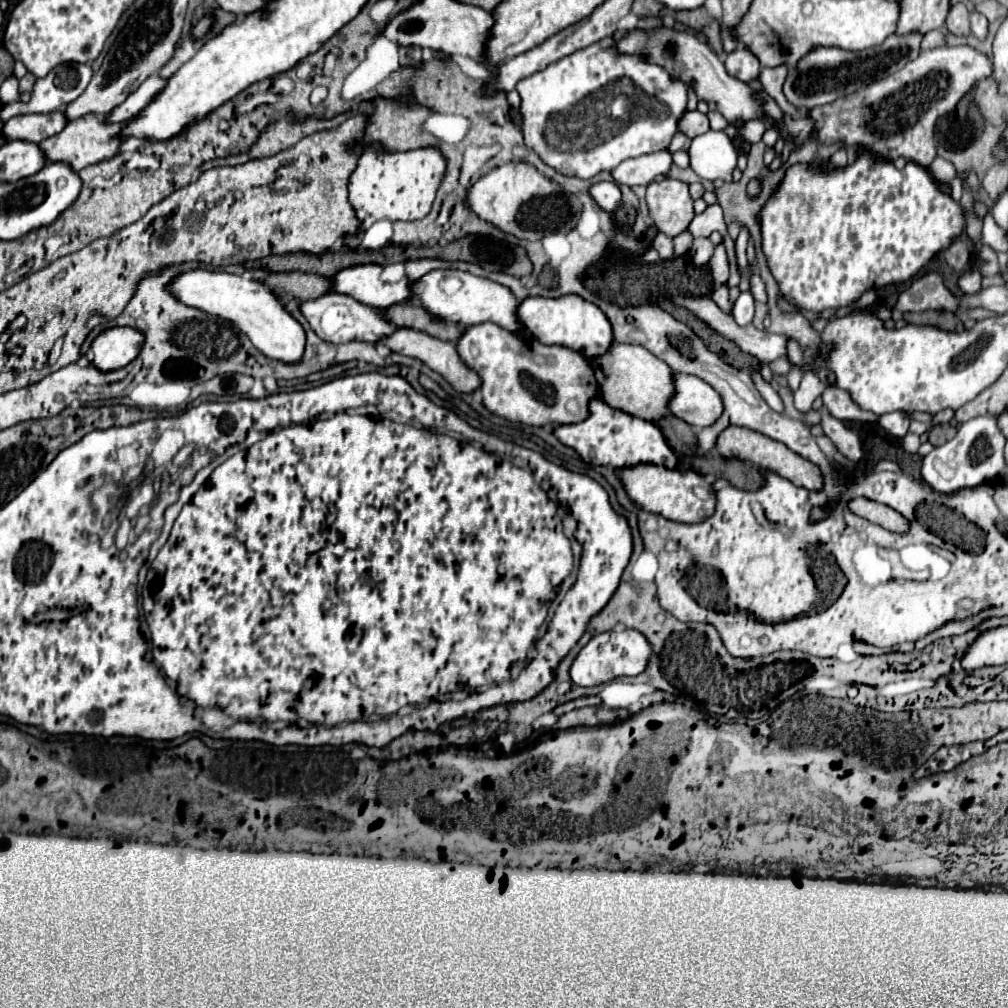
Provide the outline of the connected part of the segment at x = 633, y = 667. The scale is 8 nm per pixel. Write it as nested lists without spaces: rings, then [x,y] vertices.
[[[636,629],[606,631],[600,635],[594,635],[592,641],[578,653],[578,657],[570,667],[570,677],[576,685],[594,687],[622,675],[640,675],[642,671],[646,671],[650,657],[652,657],[652,645],[640,631]]]

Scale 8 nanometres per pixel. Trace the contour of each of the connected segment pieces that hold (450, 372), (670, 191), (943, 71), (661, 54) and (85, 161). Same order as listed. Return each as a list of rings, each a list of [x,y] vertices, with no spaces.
[[[398,329],[394,335],[390,335],[388,339],[382,339],[378,345],[386,345],[390,347],[394,353],[400,353],[400,355],[408,355],[408,357],[414,357],[414,359],[420,359],[422,363],[426,363],[432,371],[438,371],[456,391],[460,393],[472,393],[476,389],[480,389],[482,381],[478,377],[478,373],[474,369],[470,369],[458,355],[456,351],[456,345],[448,343],[448,341],[442,341],[442,339],[436,339],[432,335],[424,335],[420,331],[412,331],[412,329]]]
[[[662,179],[648,185],[646,203],[654,225],[668,237],[688,229],[694,217],[694,199],[688,193],[688,183],[678,179]]]
[[[946,45],[922,51],[918,59],[894,75],[870,83],[844,99],[814,107],[810,115],[816,121],[816,137],[822,143],[840,139],[846,145],[864,145],[870,153],[888,161],[904,157],[922,167],[930,167],[932,159],[936,157],[936,119],[950,113],[976,81],[988,77],[992,77],[992,59],[974,47]]]
[[[658,27],[658,29],[646,29],[646,31],[634,29],[622,41],[618,41],[618,47],[624,53],[644,53],[648,61],[668,67],[668,71],[672,71],[672,75],[676,75],[678,79],[684,79],[684,83],[690,83],[694,79],[698,99],[716,103],[716,109],[724,115],[728,123],[734,123],[736,119],[740,121],[760,119],[764,115],[762,105],[752,97],[754,89],[748,83],[742,83],[736,77],[728,75],[718,55],[702,39],[690,33],[676,31],[670,27]]]
[[[84,115],[84,119],[76,119],[76,123],[68,123],[58,135],[44,139],[38,147],[42,149],[46,161],[60,161],[60,163],[66,163],[72,171],[80,171],[88,165],[114,157],[120,145],[120,141],[116,139],[116,131],[120,131],[120,127],[124,127],[124,123],[122,125],[116,123],[116,127],[104,127],[98,115]]]

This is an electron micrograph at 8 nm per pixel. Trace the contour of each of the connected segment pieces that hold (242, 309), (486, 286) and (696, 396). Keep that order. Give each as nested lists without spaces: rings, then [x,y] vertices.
[[[196,269],[180,275],[168,287],[182,303],[198,307],[210,315],[232,321],[240,331],[248,335],[252,345],[270,359],[284,363],[298,363],[304,353],[306,335],[302,325],[286,311],[278,295],[258,279],[246,279],[242,275],[230,275],[222,271],[204,271]]]
[[[450,269],[432,271],[426,277],[414,281],[412,291],[414,291],[412,301],[420,303],[424,309],[434,313],[436,317],[458,323],[462,327],[472,327],[472,325],[492,321],[512,333],[524,331],[524,325],[518,317],[520,301],[516,299],[516,295],[500,283],[494,283],[484,277],[476,277],[468,271],[450,271]]]
[[[674,375],[674,379],[676,395],[672,397],[670,411],[696,429],[714,425],[724,411],[720,393],[694,375]]]

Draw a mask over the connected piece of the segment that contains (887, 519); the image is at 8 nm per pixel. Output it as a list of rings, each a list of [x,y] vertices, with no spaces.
[[[858,497],[858,499],[852,499],[848,503],[850,511],[868,519],[870,523],[876,523],[888,531],[894,531],[894,533],[908,533],[910,529],[910,521],[900,515],[898,511],[882,505],[882,503],[876,503],[876,501],[870,501],[866,497]]]

